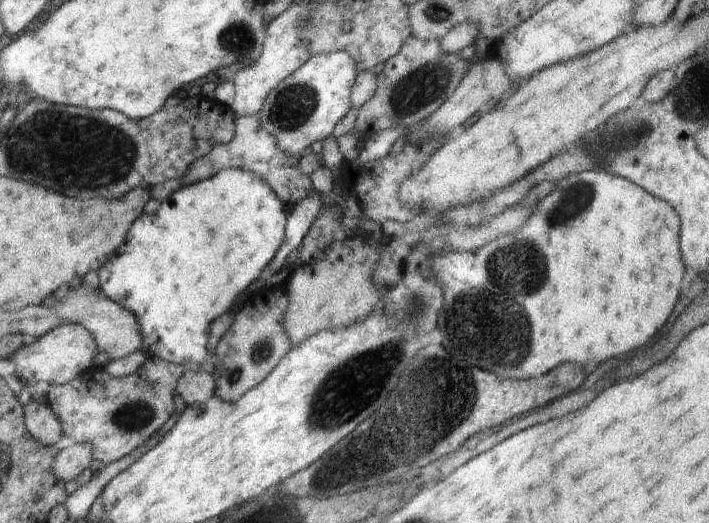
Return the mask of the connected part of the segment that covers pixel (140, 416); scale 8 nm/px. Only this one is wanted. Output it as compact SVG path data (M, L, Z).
M146 358L140 368L132 374L118 378L105 368L90 366L84 373L63 385L52 383L45 396L36 395L35 401L46 403L58 415L64 435L71 436L77 443L93 444L93 458L103 463L113 463L144 445L174 413L174 390L178 379L185 373L186 366L169 363L160 358Z

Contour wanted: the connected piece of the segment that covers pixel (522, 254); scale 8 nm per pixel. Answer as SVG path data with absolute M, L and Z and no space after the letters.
M582 171L557 180L554 190L536 204L526 220L512 232L487 242L475 251L444 251L429 254L430 268L439 288L442 289L443 296L436 324L441 332L441 345L450 354L460 356L470 366L494 372L498 378L514 380L546 374L560 362L576 362L580 366L586 366L588 362L598 364L608 358L624 356L644 346L660 330L660 326L666 324L670 310L674 310L674 304L678 302L680 282L686 272L680 256L678 232L680 232L680 218L676 210L668 202L654 198L634 182L630 184L630 180L626 178L614 176L606 171Z

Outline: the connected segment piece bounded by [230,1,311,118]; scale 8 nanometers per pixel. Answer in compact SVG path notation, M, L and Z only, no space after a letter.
M302 1L290 5L267 24L266 38L261 55L252 64L241 66L235 75L233 82L235 99L230 106L235 118L258 113L268 93L311 57L307 42L303 41L303 36L299 31L303 17L308 14L309 2Z

